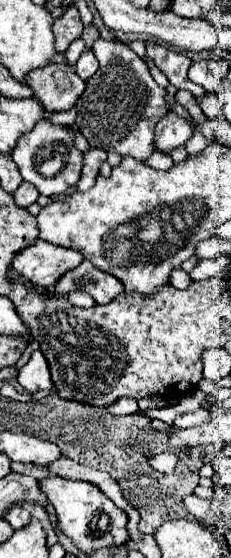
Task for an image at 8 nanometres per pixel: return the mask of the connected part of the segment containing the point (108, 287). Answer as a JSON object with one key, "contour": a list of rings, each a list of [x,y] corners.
{"contour":[[[81,261],[81,265],[67,271],[53,289],[55,293],[63,295],[69,295],[75,289],[83,289],[95,299],[95,303],[107,305],[123,291],[123,285],[113,275],[99,271],[95,265],[91,265],[91,261]]]}

